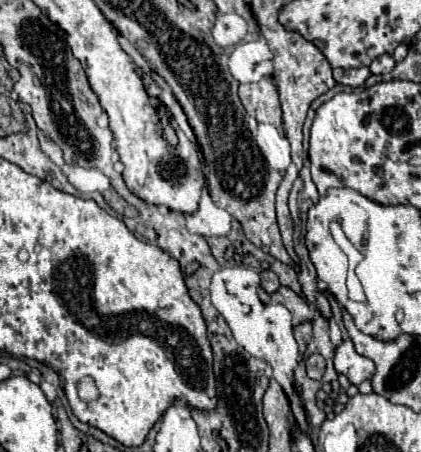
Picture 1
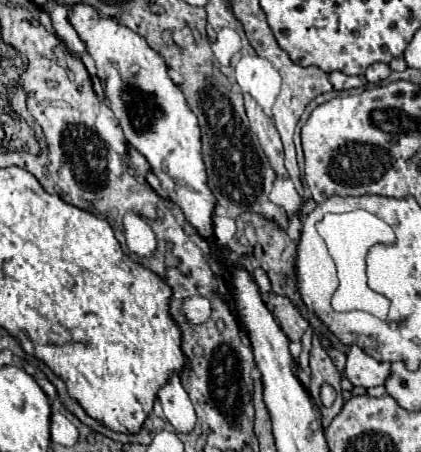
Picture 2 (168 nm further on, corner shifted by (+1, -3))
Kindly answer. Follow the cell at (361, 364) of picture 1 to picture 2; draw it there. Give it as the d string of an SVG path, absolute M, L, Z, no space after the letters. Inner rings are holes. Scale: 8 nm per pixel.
M351 347L347 353L345 377L353 385L363 385L363 387L383 385L385 379L389 377L389 369L391 369L389 363L377 363L359 347Z

